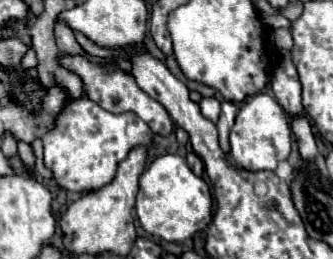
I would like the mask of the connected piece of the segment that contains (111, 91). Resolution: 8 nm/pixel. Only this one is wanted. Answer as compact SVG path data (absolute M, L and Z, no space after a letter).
M57 55L57 61L59 61L61 67L65 67L65 69L69 69L69 71L73 71L75 75L81 77L81 81L83 81L83 85L85 85L85 95L87 95L91 101L95 101L97 105L101 105L103 109L107 109L107 111L111 111L111 113L133 111L133 113L137 113L143 121L149 123L149 127L151 127L153 133L162 136L167 136L171 133L173 121L171 121L169 113L167 113L161 103L157 103L157 101L151 99L143 89L137 87L137 83L135 83L135 79L133 79L131 73L125 73L125 71L121 71L119 67L107 69L107 67L103 67L103 65L93 65L93 63L91 63L87 57L83 57L83 55Z

